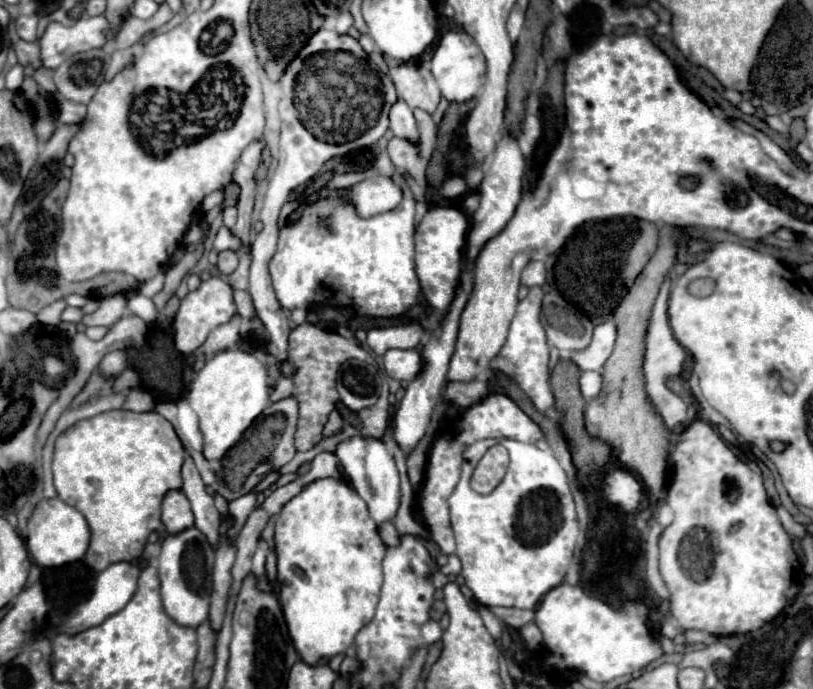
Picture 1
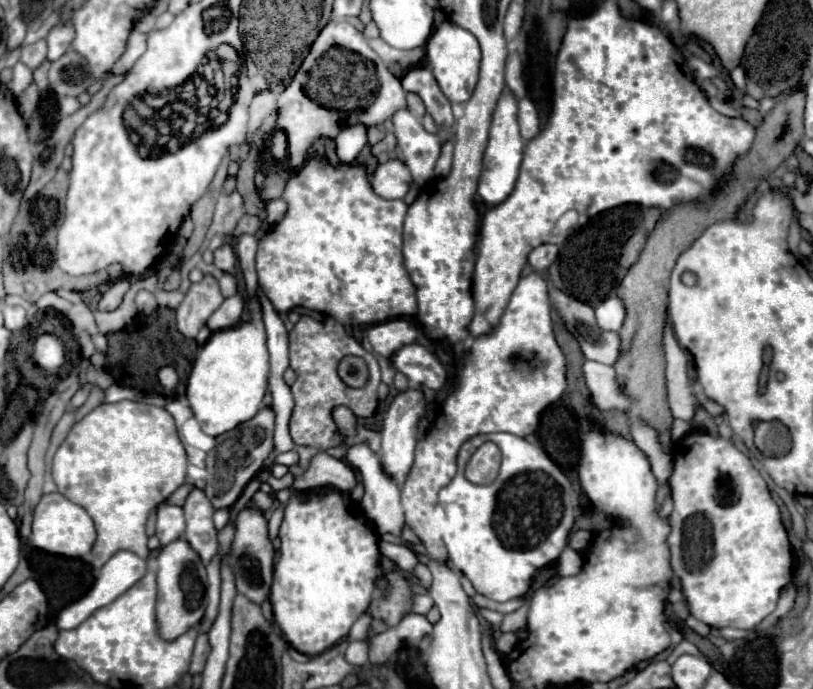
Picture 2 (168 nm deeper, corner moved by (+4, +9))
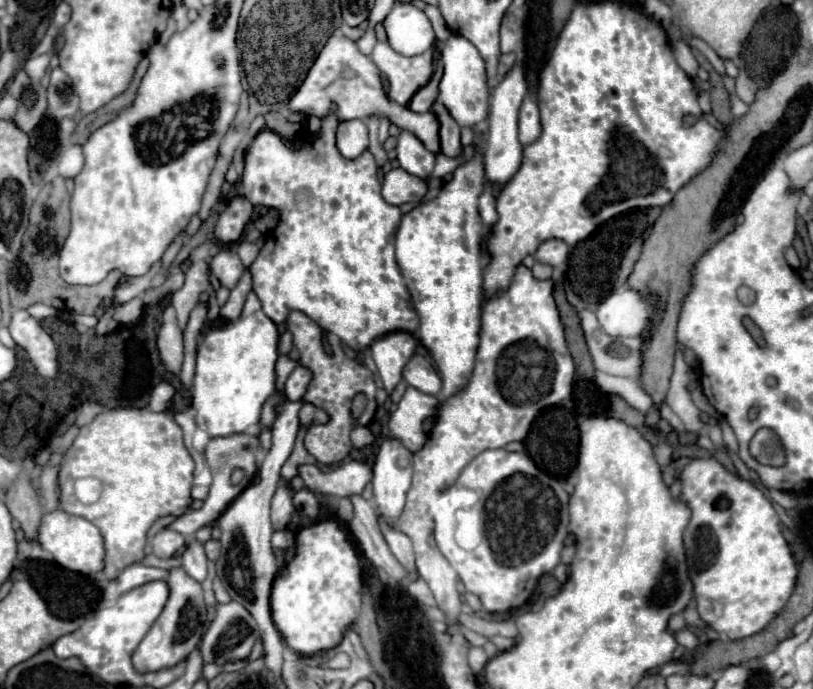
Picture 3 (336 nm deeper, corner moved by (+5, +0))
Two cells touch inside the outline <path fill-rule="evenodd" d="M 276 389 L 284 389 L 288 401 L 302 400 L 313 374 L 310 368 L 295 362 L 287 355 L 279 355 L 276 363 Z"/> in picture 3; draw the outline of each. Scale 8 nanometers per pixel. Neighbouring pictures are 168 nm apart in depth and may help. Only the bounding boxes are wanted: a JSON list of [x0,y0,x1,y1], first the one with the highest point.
[[276,355,298,389],[284,363,312,402]]

